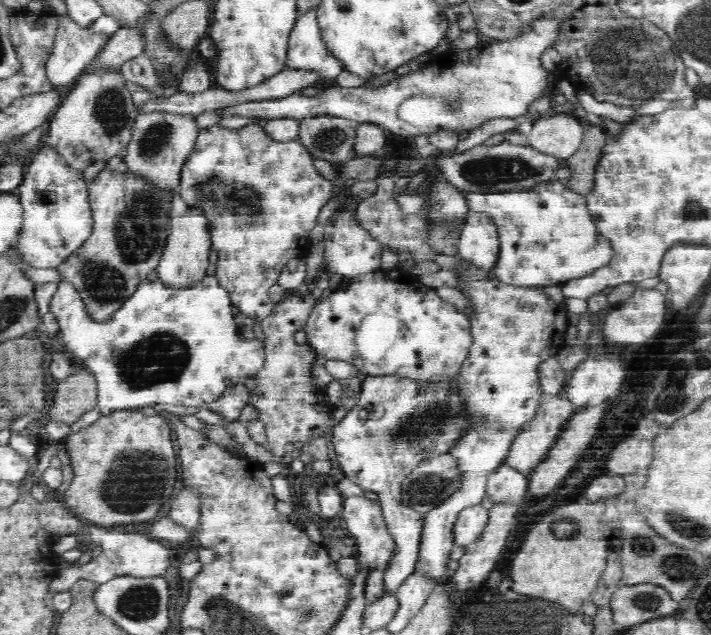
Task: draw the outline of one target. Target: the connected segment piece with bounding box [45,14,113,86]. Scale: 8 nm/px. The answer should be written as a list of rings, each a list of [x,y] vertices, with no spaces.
[[[54,14],[55,31],[53,34],[53,47],[50,56],[46,60],[46,72],[48,79],[54,86],[64,86],[74,82],[92,64],[94,58],[104,50],[104,46],[110,42],[112,33],[104,33],[82,28],[64,16],[64,14]]]

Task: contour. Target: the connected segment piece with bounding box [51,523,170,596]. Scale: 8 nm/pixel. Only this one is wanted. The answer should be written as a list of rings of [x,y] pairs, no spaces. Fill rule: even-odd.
[[[88,523],[88,532],[91,540],[100,544],[101,554],[98,554],[86,564],[63,568],[52,582],[52,596],[58,592],[69,590],[80,578],[103,583],[124,573],[132,573],[132,575],[138,576],[162,574],[169,565],[170,550],[166,548],[166,544],[162,544],[156,537],[152,537],[142,530],[134,530],[134,528],[130,528],[130,530],[126,530],[126,528],[96,528],[96,525]]]

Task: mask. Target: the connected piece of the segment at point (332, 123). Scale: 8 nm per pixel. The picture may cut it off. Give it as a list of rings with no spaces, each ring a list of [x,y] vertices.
[[[324,113],[301,119],[298,140],[310,154],[329,163],[356,158],[353,154],[357,128],[361,123]]]

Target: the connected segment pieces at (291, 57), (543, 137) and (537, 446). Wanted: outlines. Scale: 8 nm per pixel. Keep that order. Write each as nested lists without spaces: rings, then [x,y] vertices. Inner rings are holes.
[[[318,5],[310,7],[299,13],[294,26],[289,32],[288,67],[314,68],[322,73],[322,78],[335,78],[344,68],[344,61],[334,55],[328,43],[322,37],[320,23],[318,23]]]
[[[556,113],[538,119],[526,135],[532,148],[568,159],[580,148],[584,127],[574,116]]]
[[[540,392],[534,414],[517,428],[511,438],[506,454],[508,463],[530,475],[537,464],[544,460],[548,451],[552,448],[552,444],[558,440],[568,420],[572,418],[575,412],[576,408],[564,397],[561,398],[558,394],[552,395]]]

